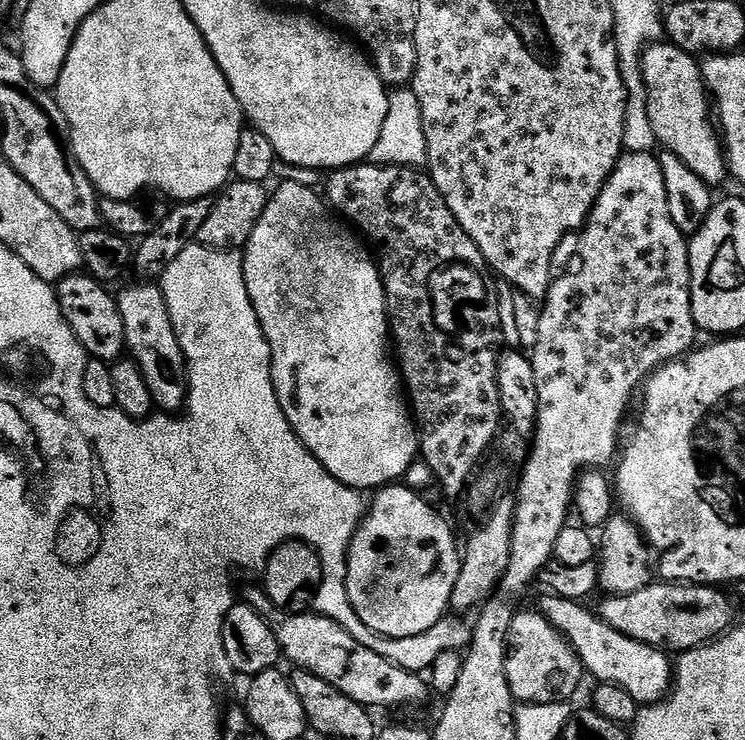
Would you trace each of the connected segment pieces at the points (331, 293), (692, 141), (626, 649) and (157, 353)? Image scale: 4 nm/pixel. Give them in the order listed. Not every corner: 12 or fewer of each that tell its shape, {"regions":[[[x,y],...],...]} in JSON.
{"regions":[[[283,181],[242,255],[297,438],[343,484],[418,459],[380,265]],[[657,42],[640,58],[656,143],[702,182],[729,179],[702,64]],[[544,594],[538,611],[593,681],[657,704],[669,653],[613,630],[579,600]],[[163,287],[118,292],[126,352],[153,405],[176,414],[188,398],[184,351]]]}

